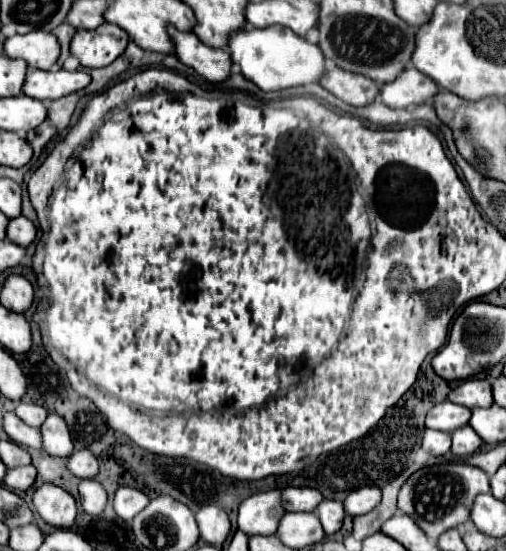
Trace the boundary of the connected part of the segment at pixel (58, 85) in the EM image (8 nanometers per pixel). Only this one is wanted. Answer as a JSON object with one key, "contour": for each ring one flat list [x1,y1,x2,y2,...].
{"contour":[[28,71,22,93,38,99,38,101,52,101,60,99,68,93,84,89,90,83,90,75,84,71]]}

